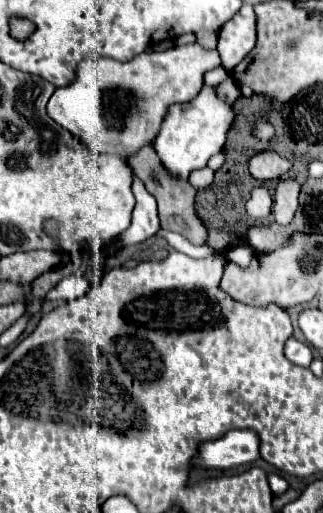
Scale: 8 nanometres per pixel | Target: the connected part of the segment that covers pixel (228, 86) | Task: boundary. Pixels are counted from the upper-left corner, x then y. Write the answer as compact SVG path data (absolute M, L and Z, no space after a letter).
M229 76L223 84L219 84L219 90L221 90L219 94L221 94L227 102L229 102L229 100L235 102L237 96L241 96L241 88L239 88L239 94L237 94L237 82L235 82L231 76Z

